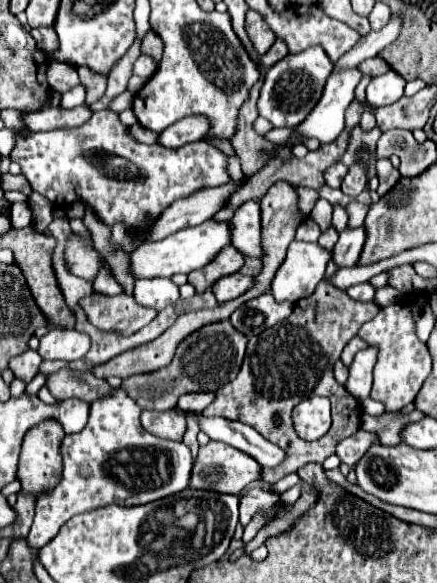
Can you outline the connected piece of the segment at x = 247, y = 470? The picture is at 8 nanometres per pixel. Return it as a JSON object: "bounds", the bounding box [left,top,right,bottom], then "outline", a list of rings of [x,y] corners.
{"bounds":[189,443,261,495],"outline":[[[209,443],[205,447],[199,447],[197,459],[193,463],[189,487],[239,495],[245,489],[245,485],[249,485],[251,481],[257,481],[259,475],[261,475],[261,465],[257,465],[257,461],[253,457],[249,457],[225,443]]]}

